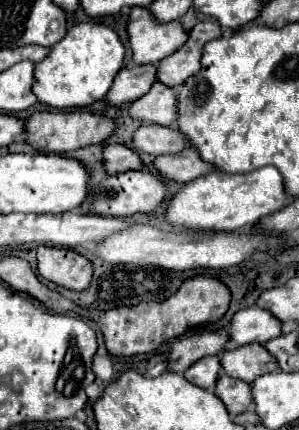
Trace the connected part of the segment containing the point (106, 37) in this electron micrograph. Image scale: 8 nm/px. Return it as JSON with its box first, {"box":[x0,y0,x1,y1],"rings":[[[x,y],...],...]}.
{"box":[32,24,124,110],"rings":[[[72,24],[66,36],[50,48],[48,56],[36,64],[34,68],[34,84],[32,92],[36,94],[40,104],[58,108],[58,110],[74,110],[94,104],[102,100],[110,90],[114,76],[122,68],[124,46],[118,34],[104,24]]]}

